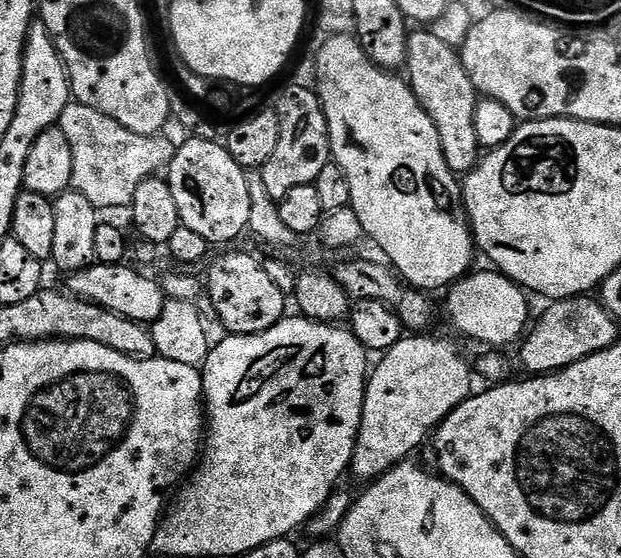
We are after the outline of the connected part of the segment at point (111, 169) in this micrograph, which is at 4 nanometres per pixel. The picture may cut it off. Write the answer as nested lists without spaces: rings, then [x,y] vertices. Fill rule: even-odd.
[[[74,101],[68,105],[65,113],[61,113],[57,125],[65,137],[69,137],[69,149],[73,149],[71,186],[89,197],[97,209],[130,208],[137,185],[162,172],[170,164],[173,154],[173,143],[171,147],[170,141],[164,137],[133,133],[125,129],[125,125],[113,121],[113,117],[105,117],[105,113]]]

